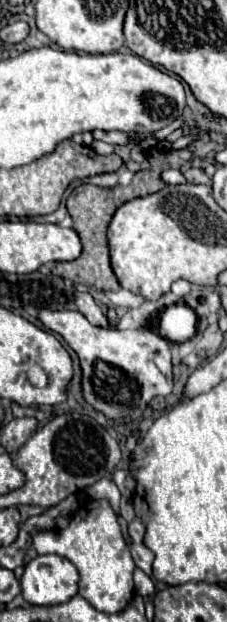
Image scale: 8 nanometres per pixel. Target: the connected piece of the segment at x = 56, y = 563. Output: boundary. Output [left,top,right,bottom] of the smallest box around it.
[21,554,77,606]

